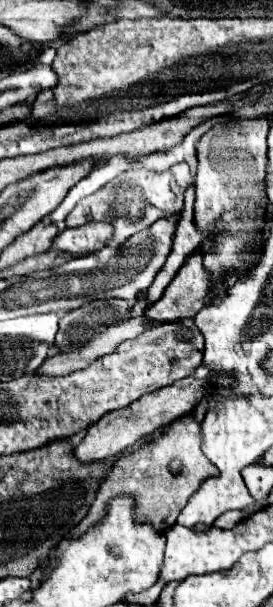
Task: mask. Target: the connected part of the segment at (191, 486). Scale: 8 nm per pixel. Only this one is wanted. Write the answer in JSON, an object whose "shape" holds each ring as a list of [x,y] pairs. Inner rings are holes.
{"shape":[[[185,414],[177,418],[171,426],[161,428],[159,432],[139,440],[135,446],[125,448],[121,454],[117,454],[111,464],[109,472],[99,484],[99,490],[95,494],[95,500],[89,508],[89,514],[81,520],[81,524],[75,528],[75,534],[83,534],[87,528],[91,528],[97,520],[101,520],[107,500],[111,500],[117,494],[133,494],[137,500],[137,512],[143,520],[151,520],[155,528],[171,528],[179,516],[179,512],[185,508],[187,500],[199,488],[199,484],[205,478],[217,476],[219,470],[207,460],[207,456],[201,450],[201,420],[195,414]],[[177,456],[183,460],[183,470],[179,476],[173,476],[167,470],[167,462]]]}

